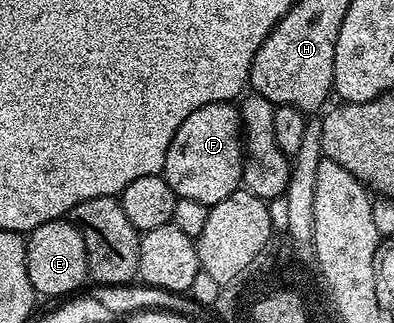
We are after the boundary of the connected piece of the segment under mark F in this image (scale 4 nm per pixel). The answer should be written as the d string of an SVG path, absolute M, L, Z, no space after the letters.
M234 103L210 104L193 110L173 134L169 154L161 173L176 197L193 198L208 206L229 198L240 191L243 178L243 138L239 122L239 109Z

